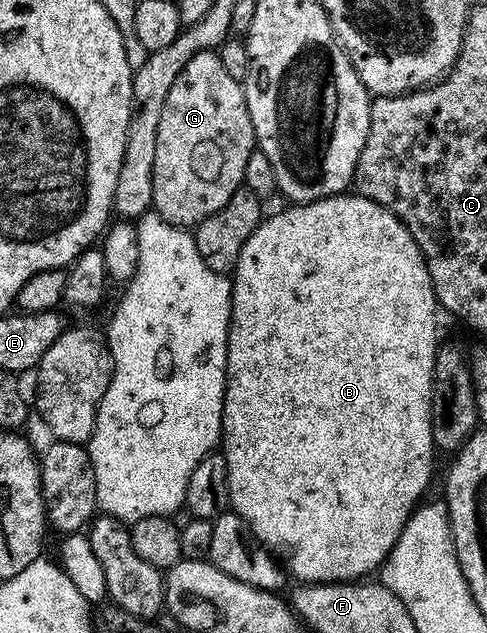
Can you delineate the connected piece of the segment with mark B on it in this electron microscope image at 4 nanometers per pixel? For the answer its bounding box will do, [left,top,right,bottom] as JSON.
[222,192,438,583]

